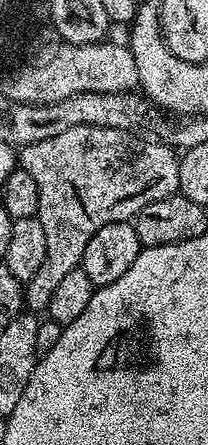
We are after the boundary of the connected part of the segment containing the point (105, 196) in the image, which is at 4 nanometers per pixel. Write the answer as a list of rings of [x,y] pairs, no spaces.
[[[71,126],[71,130],[63,130],[63,134],[55,134],[55,138],[43,138],[43,142],[31,142],[26,148],[20,149],[19,166],[24,172],[31,174],[31,178],[35,178],[35,186],[39,186],[39,210],[36,217],[43,226],[43,235],[47,237],[47,258],[43,258],[35,278],[27,281],[23,288],[24,307],[34,314],[44,313],[48,309],[53,291],[57,288],[58,283],[67,274],[71,274],[71,270],[81,266],[83,250],[87,250],[87,242],[91,242],[91,238],[95,238],[95,234],[99,234],[99,230],[103,230],[103,226],[111,226],[115,222],[132,221],[133,217],[139,214],[139,210],[143,210],[143,206],[151,206],[151,202],[159,202],[159,198],[176,196],[179,192],[179,156],[174,149],[153,138],[142,138],[131,132],[111,130],[103,126]]]

